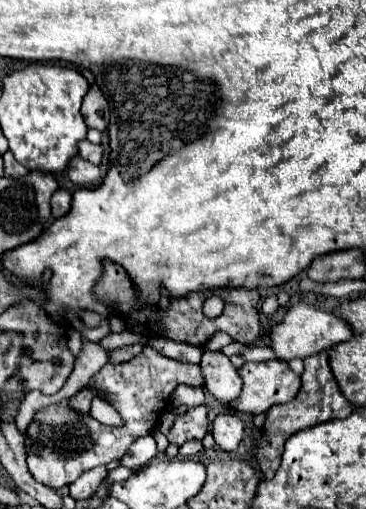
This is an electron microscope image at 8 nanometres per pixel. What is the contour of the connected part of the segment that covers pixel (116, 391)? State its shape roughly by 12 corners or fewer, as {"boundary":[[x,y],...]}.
{"boundary":[[144,347],[86,387],[114,405],[106,427],[70,403],[34,413],[28,469],[52,489],[122,459],[202,367]]}

